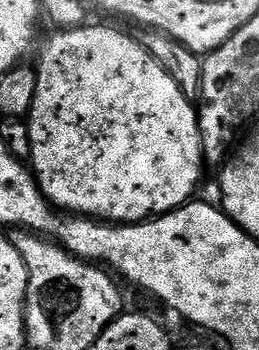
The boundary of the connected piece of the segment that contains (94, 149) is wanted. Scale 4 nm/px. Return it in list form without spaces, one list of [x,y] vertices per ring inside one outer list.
[[[84,23],[73,29],[55,31],[39,53],[39,65],[35,69],[35,98],[25,121],[27,130],[31,133],[29,165],[44,197],[60,210],[98,219],[103,223],[133,225],[140,221],[150,221],[153,217],[161,217],[165,213],[172,213],[174,209],[180,209],[196,196],[195,188],[203,177],[203,169],[205,170],[199,114],[193,102],[181,91],[181,87],[173,83],[169,71],[165,71],[165,67],[161,67],[161,63],[157,63],[157,59],[153,59],[136,38],[134,41],[129,34],[122,33],[119,29],[110,29],[107,25],[91,24]]]

